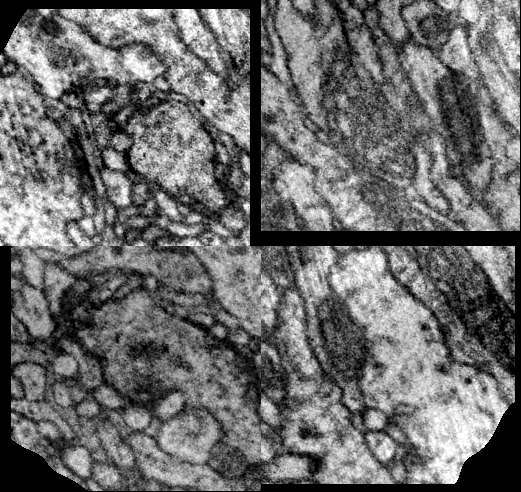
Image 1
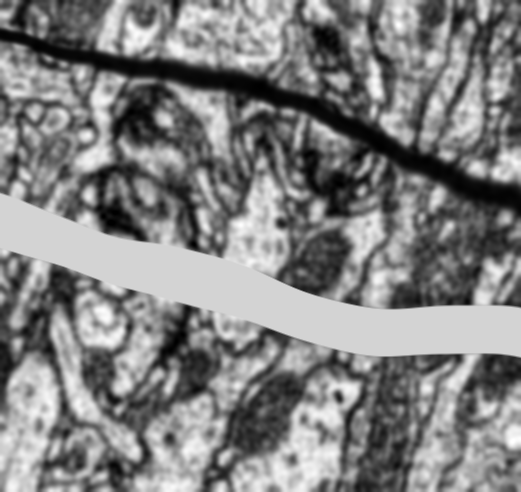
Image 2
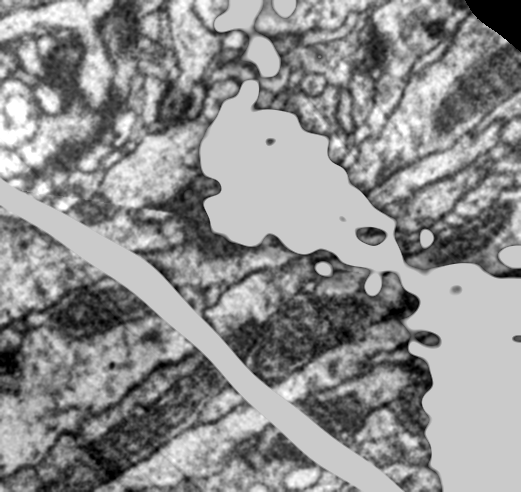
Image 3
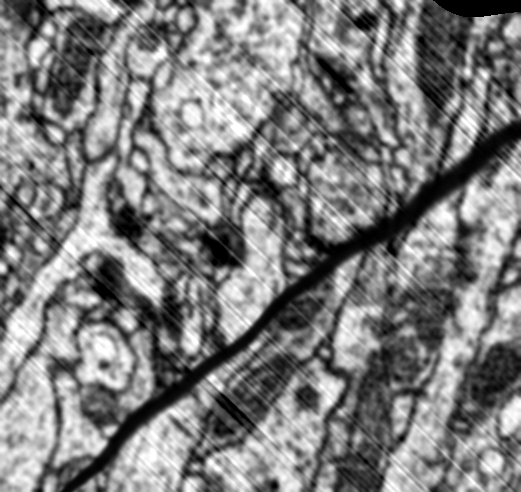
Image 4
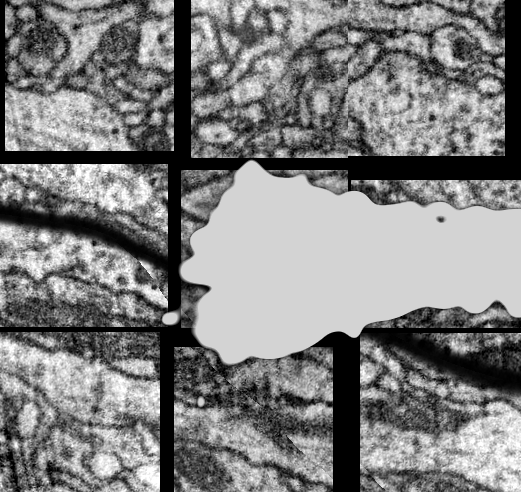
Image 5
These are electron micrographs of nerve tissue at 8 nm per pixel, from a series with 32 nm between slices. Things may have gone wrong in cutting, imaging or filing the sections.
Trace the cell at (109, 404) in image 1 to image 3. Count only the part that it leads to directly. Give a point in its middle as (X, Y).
(46, 45)

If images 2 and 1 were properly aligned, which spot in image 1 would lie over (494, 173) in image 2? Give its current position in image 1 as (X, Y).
(298, 6)

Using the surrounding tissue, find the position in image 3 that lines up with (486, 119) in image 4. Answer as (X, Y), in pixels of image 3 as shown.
(457, 174)

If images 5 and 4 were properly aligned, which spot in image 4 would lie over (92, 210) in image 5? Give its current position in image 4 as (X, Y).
(220, 409)

